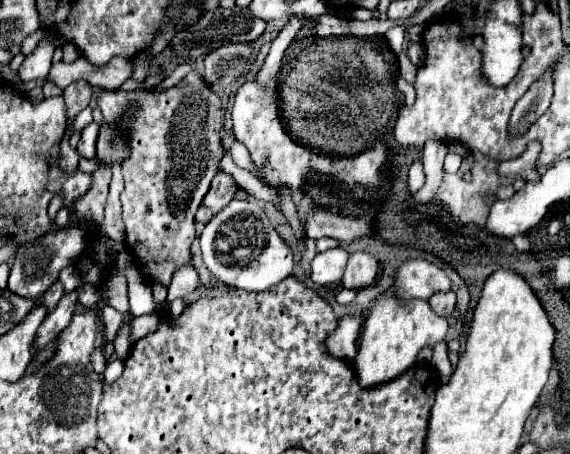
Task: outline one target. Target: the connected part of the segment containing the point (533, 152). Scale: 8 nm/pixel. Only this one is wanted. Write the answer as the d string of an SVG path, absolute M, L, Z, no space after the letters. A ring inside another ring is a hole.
M529 142L527 150L519 158L499 164L499 174L503 174L503 176L523 176L527 182L539 180L539 172L535 170L539 150L541 150L539 142Z

